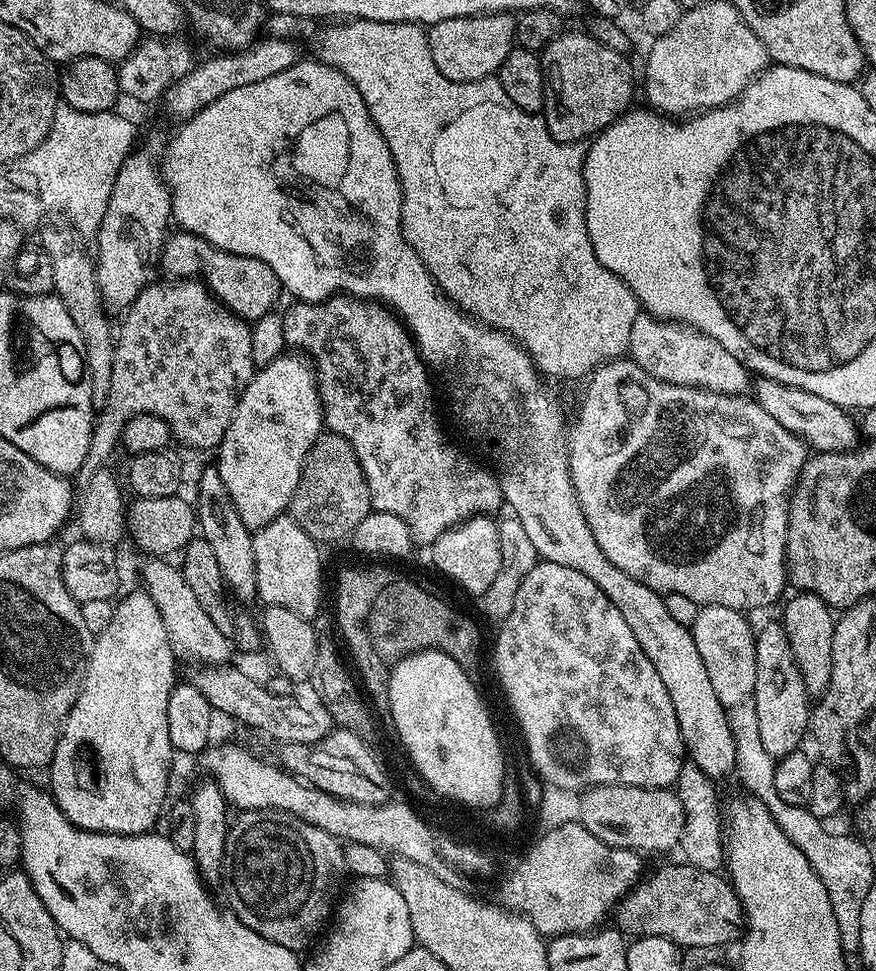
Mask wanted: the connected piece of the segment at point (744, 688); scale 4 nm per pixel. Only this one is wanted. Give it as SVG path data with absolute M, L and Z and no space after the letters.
M705 604L692 623L694 646L702 654L706 674L714 685L714 694L725 709L735 710L751 701L756 673L756 632L748 625L749 617L730 606Z

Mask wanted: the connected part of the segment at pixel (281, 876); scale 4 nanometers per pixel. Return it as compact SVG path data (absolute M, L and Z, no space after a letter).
M244 812L237 816L240 817L231 821L224 843L222 884L223 887L228 887L231 915L241 920L250 930L254 930L254 934L262 934L262 938L278 942L278 946L286 946L294 953L303 953L303 948L316 935L319 937L322 929L329 923L338 897L345 887L346 865L341 841L326 834L326 830L318 830L318 826L312 826L310 822L304 822L302 818L288 812Z

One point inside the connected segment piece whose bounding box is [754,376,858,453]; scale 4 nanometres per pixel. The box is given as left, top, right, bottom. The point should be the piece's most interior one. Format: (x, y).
(823, 426)

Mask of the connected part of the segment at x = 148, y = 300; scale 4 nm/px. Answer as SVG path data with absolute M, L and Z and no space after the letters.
M163 279L146 285L123 313L124 321L118 324L114 336L116 349L110 374L108 404L95 413L90 450L86 450L86 462L82 462L78 473L81 481L86 482L98 469L109 463L112 451L120 444L120 435L126 422L138 414L152 414L162 418L162 422L170 426L172 439L177 445L219 449L226 434L226 426L230 426L234 418L240 395L257 371L250 354L252 330L249 321L234 315L199 279Z

